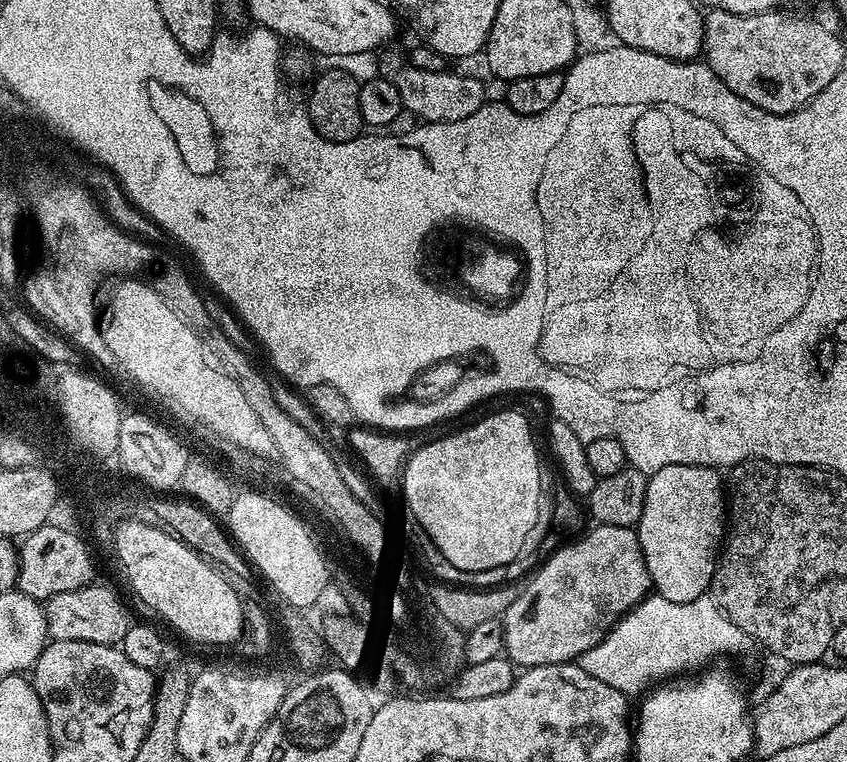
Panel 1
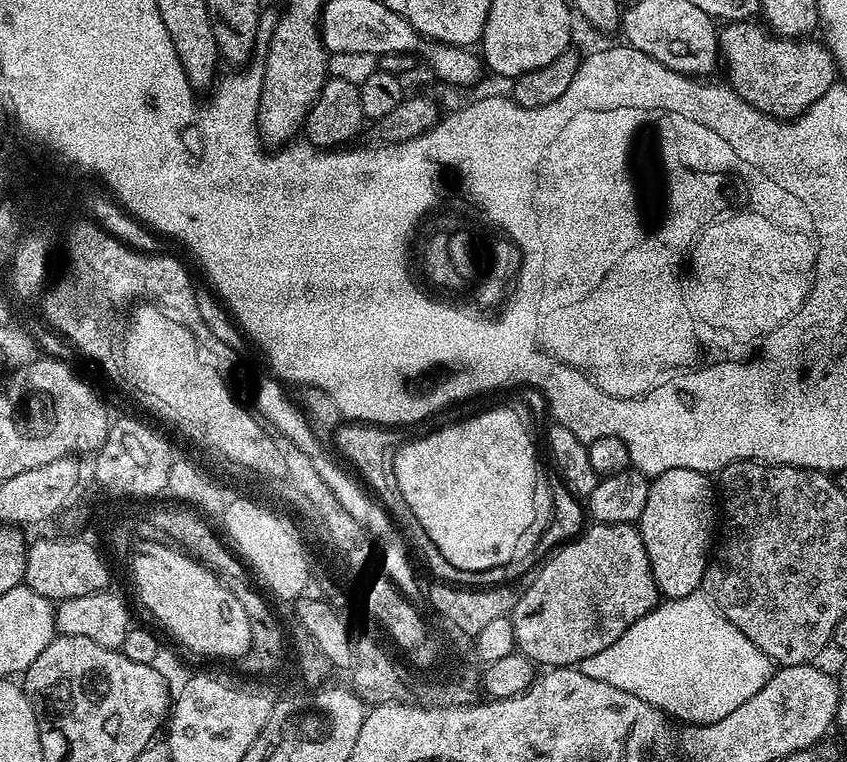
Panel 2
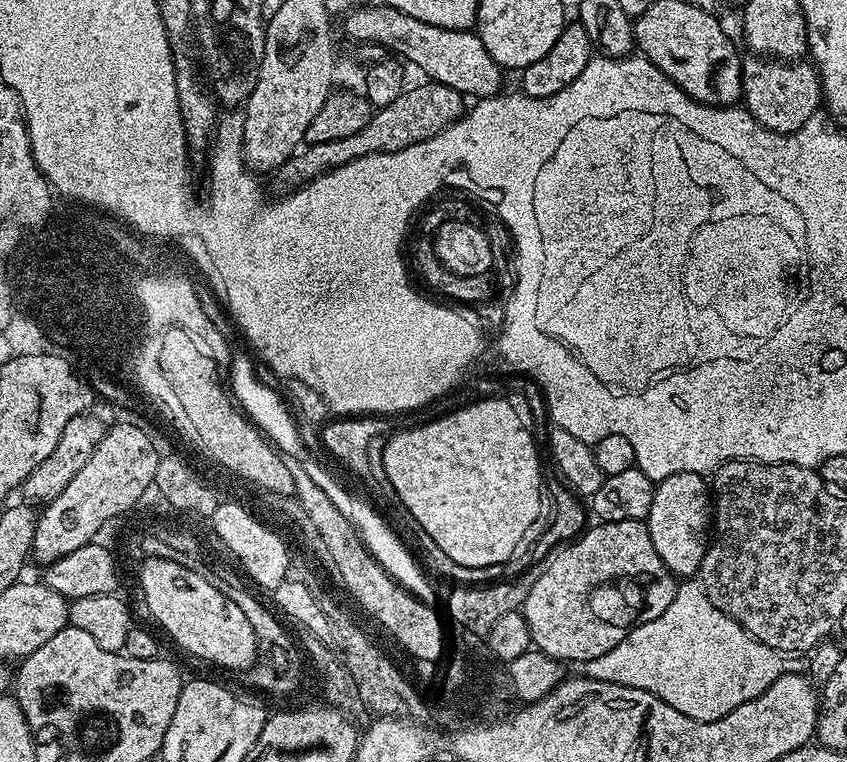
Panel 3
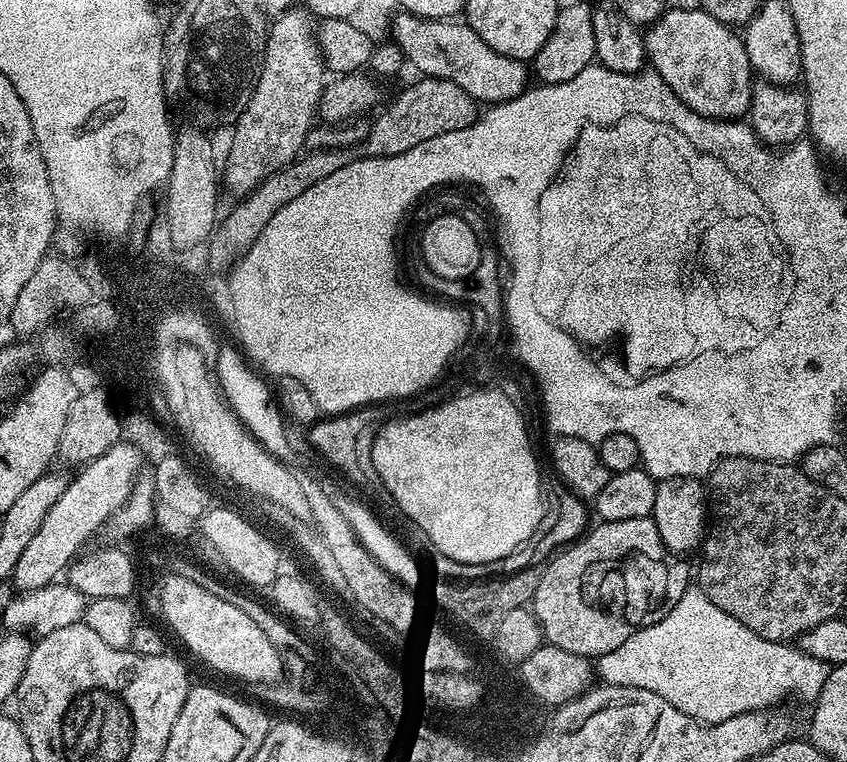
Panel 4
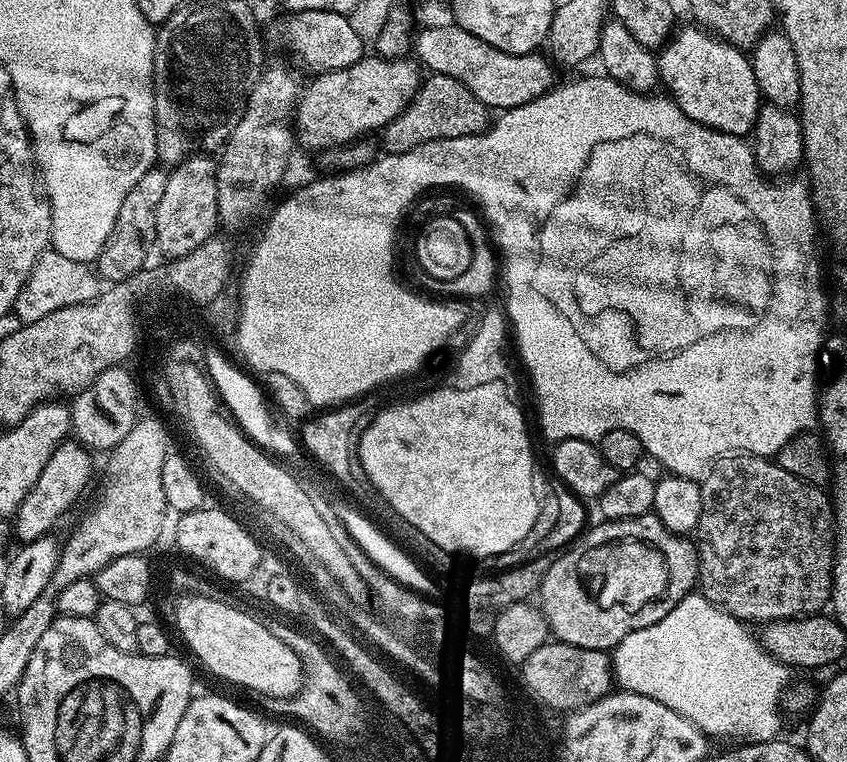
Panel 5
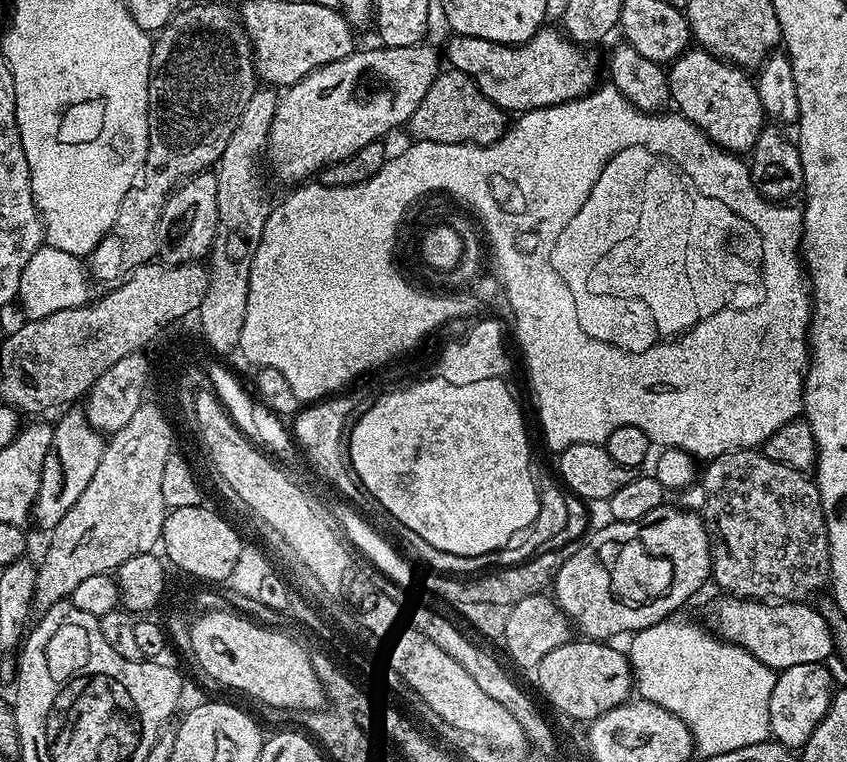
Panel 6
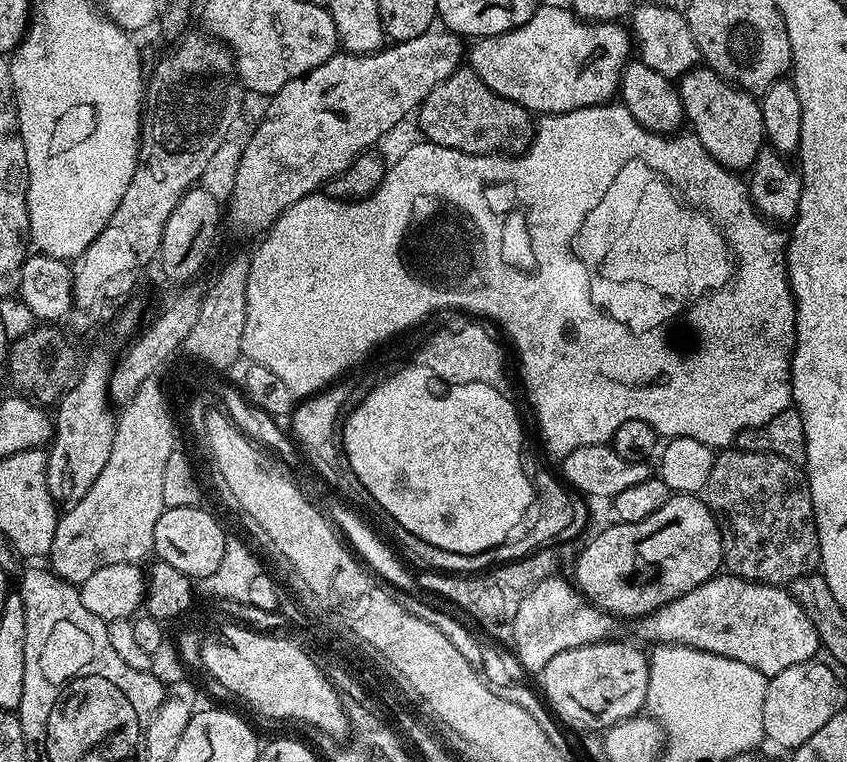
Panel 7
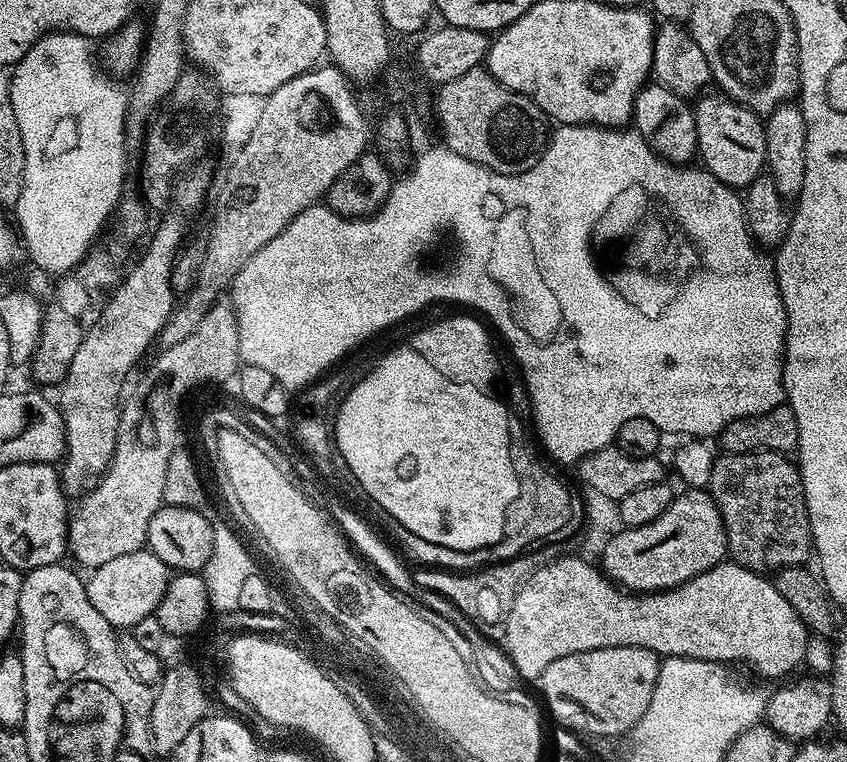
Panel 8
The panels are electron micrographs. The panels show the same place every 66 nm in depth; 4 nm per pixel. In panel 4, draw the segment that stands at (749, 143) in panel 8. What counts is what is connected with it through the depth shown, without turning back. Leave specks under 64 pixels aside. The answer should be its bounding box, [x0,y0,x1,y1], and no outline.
[644,6,754,120]

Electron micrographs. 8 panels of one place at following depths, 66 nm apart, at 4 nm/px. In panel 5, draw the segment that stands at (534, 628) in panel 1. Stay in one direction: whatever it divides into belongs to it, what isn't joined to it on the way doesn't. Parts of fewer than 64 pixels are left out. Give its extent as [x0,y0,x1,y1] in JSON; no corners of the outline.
[538,514,700,652]

